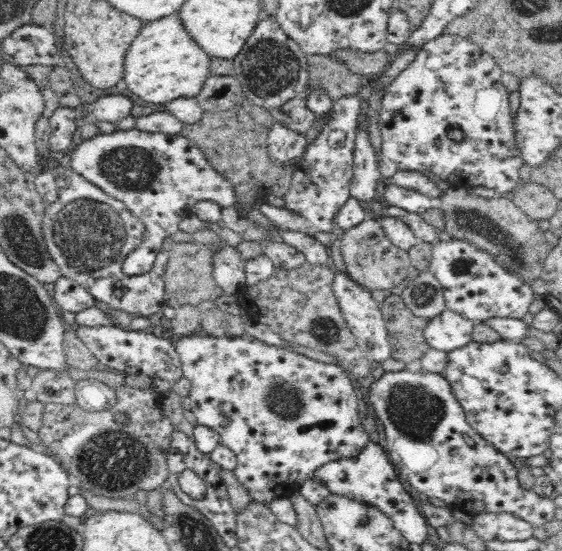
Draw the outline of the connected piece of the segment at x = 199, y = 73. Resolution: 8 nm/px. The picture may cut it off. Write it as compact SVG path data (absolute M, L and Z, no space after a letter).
M166 16L142 28L126 54L124 70L124 82L130 92L146 102L164 104L182 96L198 96L210 72L210 56L190 38L178 16Z

